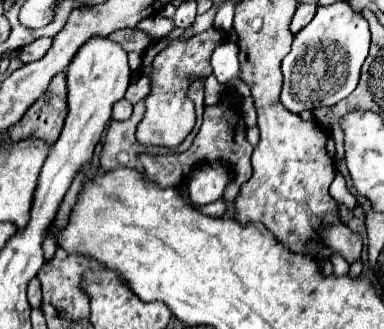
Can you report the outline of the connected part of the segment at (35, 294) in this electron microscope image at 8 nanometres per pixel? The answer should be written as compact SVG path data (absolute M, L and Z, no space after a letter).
M33 279L29 283L29 305L41 307L41 283L39 283L39 279Z

